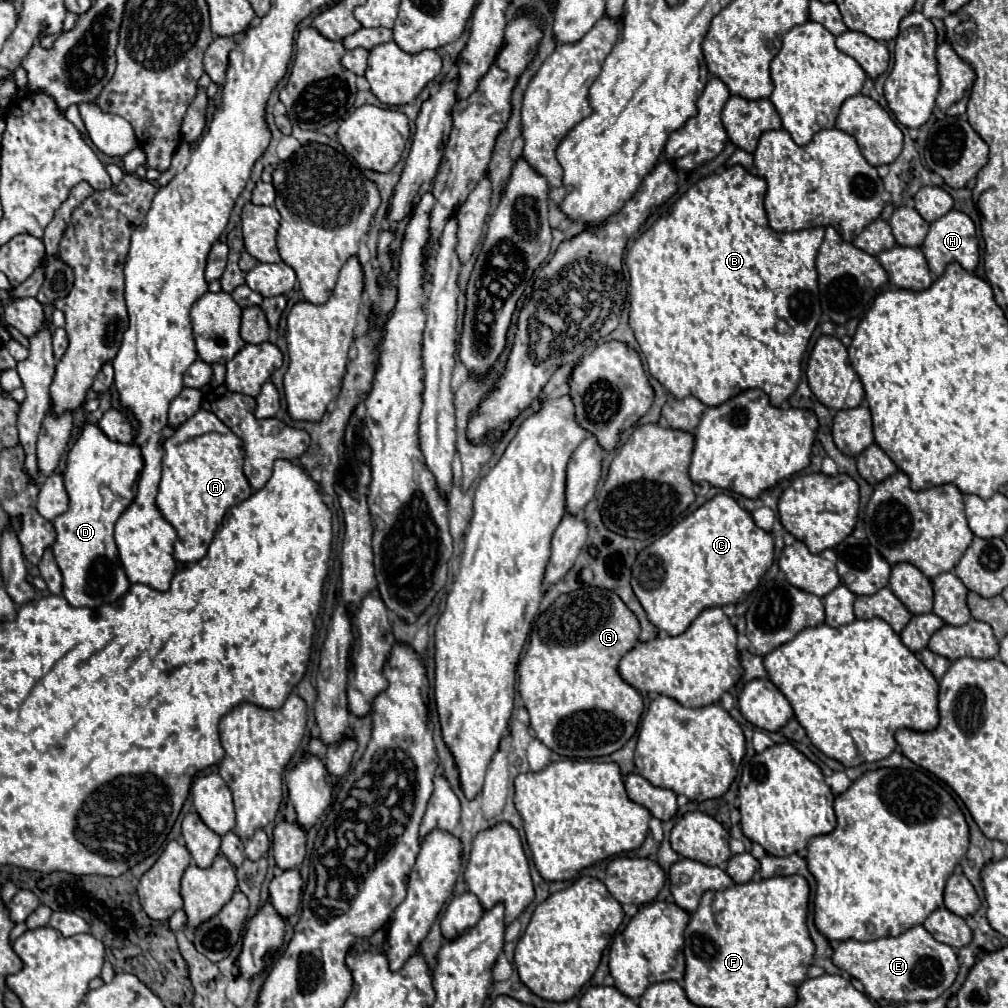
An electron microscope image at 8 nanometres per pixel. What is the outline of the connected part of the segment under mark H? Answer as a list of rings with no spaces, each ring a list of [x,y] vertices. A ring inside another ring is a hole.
[[[950,210],[946,216],[932,222],[930,230],[928,230],[928,236],[926,236],[924,244],[922,244],[922,252],[924,252],[926,260],[928,260],[930,270],[936,276],[940,276],[950,262],[960,262],[964,270],[972,272],[978,266],[978,260],[980,260],[976,226],[974,226],[972,218],[968,214],[964,214],[964,212],[960,212],[960,210]]]

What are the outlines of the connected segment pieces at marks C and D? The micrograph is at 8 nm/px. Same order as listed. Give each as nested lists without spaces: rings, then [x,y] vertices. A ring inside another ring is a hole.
[[[720,492],[708,502],[704,502],[698,510],[688,514],[684,520],[680,520],[670,532],[666,532],[662,538],[646,546],[634,566],[632,566],[632,588],[638,596],[642,608],[648,614],[648,620],[658,628],[664,630],[670,636],[682,634],[694,618],[712,606],[724,606],[724,604],[738,604],[744,600],[760,582],[764,572],[774,562],[774,538],[770,532],[758,528],[752,520],[752,514],[738,506],[738,502]]]
[[[86,424],[82,428],[78,442],[68,452],[64,486],[70,496],[70,508],[54,520],[56,544],[52,544],[52,550],[64,576],[64,598],[72,606],[98,608],[102,604],[116,602],[130,588],[114,542],[114,524],[134,500],[140,472],[142,454],[138,446],[112,442],[94,424]],[[100,494],[105,497],[108,510],[104,510]]]

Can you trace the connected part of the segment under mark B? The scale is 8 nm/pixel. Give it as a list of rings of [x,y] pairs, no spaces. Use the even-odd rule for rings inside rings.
[[[740,164],[724,170],[722,174],[712,174],[702,180],[698,180],[686,194],[682,194],[670,208],[668,214],[662,214],[646,232],[640,234],[640,238],[634,240],[632,248],[626,254],[626,266],[630,270],[629,281],[629,325],[634,330],[634,336],[646,356],[650,374],[658,378],[658,382],[674,396],[674,398],[686,398],[686,396],[696,396],[702,400],[706,406],[720,406],[732,396],[740,394],[742,390],[748,388],[760,388],[764,390],[774,406],[780,406],[788,396],[794,394],[794,390],[800,384],[800,364],[802,356],[806,352],[808,340],[820,320],[820,300],[818,300],[818,274],[816,274],[816,254],[820,248],[820,242],[824,240],[822,226],[818,228],[808,228],[808,230],[798,230],[798,232],[776,232],[770,228],[766,210],[764,210],[764,194],[766,194],[766,182],[760,176],[750,174],[744,170]],[[786,320],[790,326],[790,332],[778,334],[776,332],[776,322]]]

